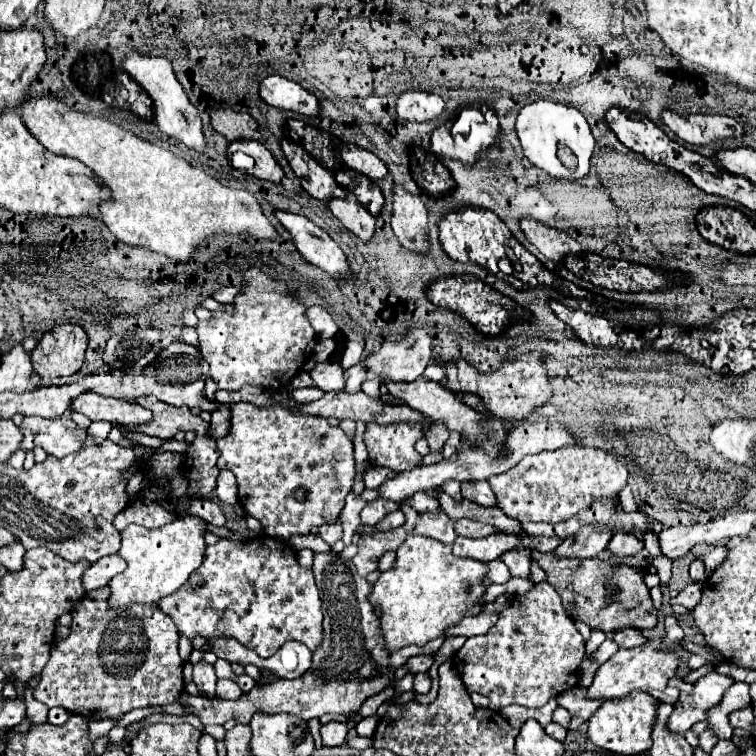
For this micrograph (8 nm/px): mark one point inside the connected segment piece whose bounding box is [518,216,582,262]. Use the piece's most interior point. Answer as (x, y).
(553, 243)

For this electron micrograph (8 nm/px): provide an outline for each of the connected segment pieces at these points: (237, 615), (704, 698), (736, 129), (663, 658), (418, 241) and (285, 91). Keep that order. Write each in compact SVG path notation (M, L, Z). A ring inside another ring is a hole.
M260 534L260 538L256 540L244 540L244 542L220 540L214 546L208 546L202 566L196 572L192 572L192 576L178 592L162 598L158 606L164 614L172 616L180 634L188 638L194 638L196 634L206 638L216 638L216 636L236 638L246 648L254 650L260 658L270 658L288 640L298 640L306 644L312 652L324 640L322 602L320 602L320 592L314 584L312 570L302 568L298 564L292 546L276 538L270 538L266 534Z
M716 670L702 676L698 682L694 682L692 694L682 692L678 702L674 704L674 712L668 720L668 730L684 734L688 732L696 722L708 720L708 710L718 706L724 692L734 684L730 676L722 676Z
M674 110L662 112L662 122L688 144L710 144L740 134L740 126L734 118L722 114L690 114L680 116Z
M650 644L636 646L636 648L620 648L596 672L594 682L588 688L588 698L622 698L632 692L664 690L668 686L668 680L674 678L678 666L680 666L678 654L668 648L654 648Z
M394 188L392 230L404 248L428 254L428 210L418 196L404 188Z
M276 74L260 82L258 94L266 104L276 108L292 110L304 116L316 116L320 112L320 104L314 94L304 90L300 84Z

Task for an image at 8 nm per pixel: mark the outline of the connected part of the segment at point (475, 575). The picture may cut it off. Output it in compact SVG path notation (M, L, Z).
M408 536L404 544L396 550L396 562L390 570L386 570L378 582L372 588L372 604L382 608L382 632L384 640L388 644L388 650L396 652L404 646L418 644L424 646L428 640L434 640L444 634L444 628L458 624L466 616L474 616L482 610L486 604L484 592L490 586L488 578L488 564L470 560L470 558L458 558L452 554L452 544L442 544L440 540L432 540L426 536Z

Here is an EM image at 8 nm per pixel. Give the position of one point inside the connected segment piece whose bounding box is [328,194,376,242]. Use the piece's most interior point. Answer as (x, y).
(350, 212)

